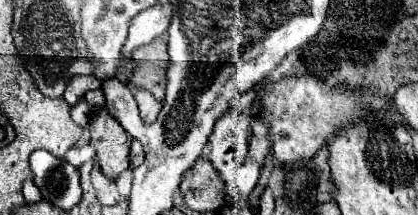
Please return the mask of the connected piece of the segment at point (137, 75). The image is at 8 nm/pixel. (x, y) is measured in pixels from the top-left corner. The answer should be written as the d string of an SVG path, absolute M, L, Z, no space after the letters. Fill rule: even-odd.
M141 62L133 76L129 86L141 86L147 88L157 100L165 98L165 70L169 62Z

